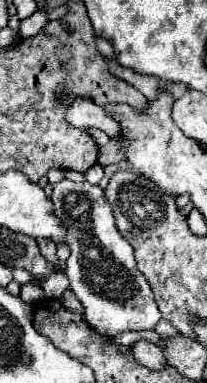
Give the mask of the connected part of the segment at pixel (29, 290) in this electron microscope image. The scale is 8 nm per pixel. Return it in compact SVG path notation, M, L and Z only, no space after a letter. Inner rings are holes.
M27 284L21 288L21 298L27 304L35 304L35 302L43 300L43 288L39 284Z

